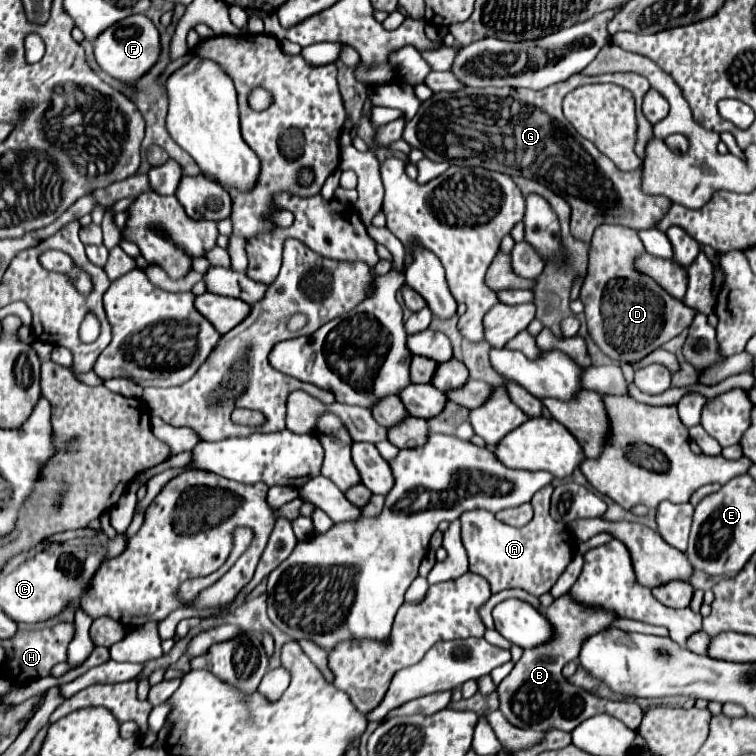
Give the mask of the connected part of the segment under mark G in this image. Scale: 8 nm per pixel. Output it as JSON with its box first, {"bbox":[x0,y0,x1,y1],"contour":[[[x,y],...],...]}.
{"bbox":[404,74,670,242],"contour":[[[574,74],[564,82],[548,86],[544,90],[526,88],[462,88],[456,92],[438,92],[424,100],[416,116],[404,128],[404,140],[424,152],[428,160],[448,162],[458,166],[480,166],[486,170],[502,172],[536,180],[572,206],[572,234],[578,240],[590,242],[594,230],[600,224],[620,224],[626,228],[648,230],[670,208],[670,200],[664,196],[646,196],[640,190],[642,170],[622,172],[606,158],[592,142],[582,138],[574,126],[562,114],[562,100],[568,92],[580,84],[616,84],[634,94],[636,100],[636,154],[644,158],[648,140],[652,138],[652,124],[642,114],[642,98],[650,90],[650,84],[640,74],[602,74],[584,76]]]}

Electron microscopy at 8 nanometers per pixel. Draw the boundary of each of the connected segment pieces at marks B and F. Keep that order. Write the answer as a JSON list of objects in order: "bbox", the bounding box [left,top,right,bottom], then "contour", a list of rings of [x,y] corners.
[{"bbox":[498,594,642,732],"contour":[[[568,594],[554,600],[546,610],[546,618],[550,624],[554,624],[554,640],[550,644],[540,644],[538,648],[524,650],[522,658],[516,662],[514,670],[500,682],[498,696],[500,696],[500,712],[506,716],[508,722],[512,722],[518,728],[528,728],[536,732],[548,732],[548,730],[564,730],[572,732],[578,724],[588,720],[594,714],[610,714],[622,720],[630,730],[638,732],[638,724],[642,722],[642,708],[636,702],[630,700],[608,700],[600,698],[590,690],[584,690],[580,686],[570,684],[562,676],[562,668],[566,662],[578,658],[578,650],[582,648],[582,640],[586,636],[594,636],[594,632],[606,628],[612,624],[614,616],[610,612],[590,612],[588,608],[572,602]]]},{"bbox":[92,14,160,84],"contour":[[[144,14],[128,16],[126,20],[120,20],[118,24],[106,28],[106,32],[100,32],[96,36],[92,46],[94,46],[94,56],[100,68],[112,78],[128,82],[128,84],[134,84],[136,80],[140,80],[160,56],[158,28]]]}]

